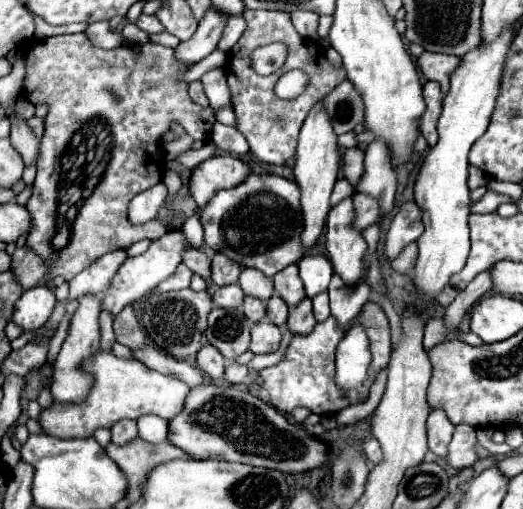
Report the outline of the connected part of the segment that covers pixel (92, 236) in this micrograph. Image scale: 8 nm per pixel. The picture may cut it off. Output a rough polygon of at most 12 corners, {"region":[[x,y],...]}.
{"region":[[86,33],[26,53],[46,103],[28,247],[70,281],[134,227],[172,123],[210,139],[192,63]]}

